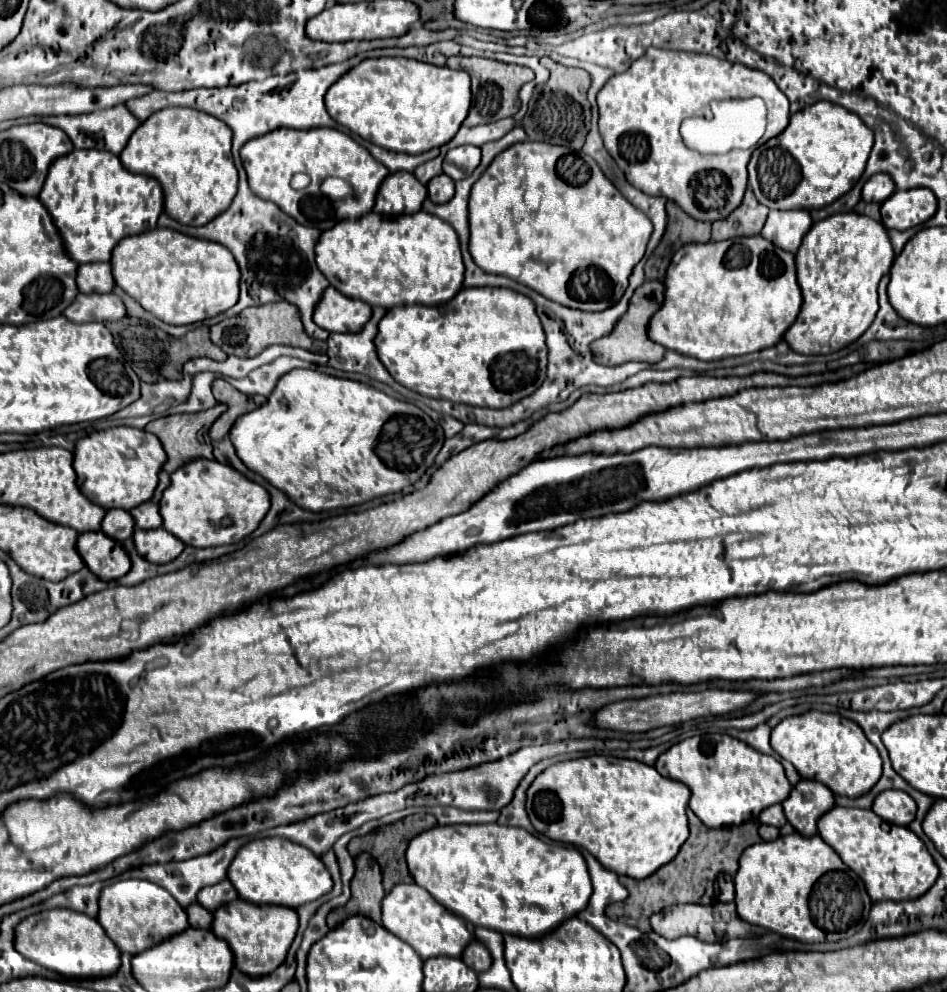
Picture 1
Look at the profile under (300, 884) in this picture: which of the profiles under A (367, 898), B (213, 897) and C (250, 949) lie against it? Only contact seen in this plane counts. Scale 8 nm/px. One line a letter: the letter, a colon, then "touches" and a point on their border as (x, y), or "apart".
A: apart
B: touches (234, 886)
C: touches (267, 904)

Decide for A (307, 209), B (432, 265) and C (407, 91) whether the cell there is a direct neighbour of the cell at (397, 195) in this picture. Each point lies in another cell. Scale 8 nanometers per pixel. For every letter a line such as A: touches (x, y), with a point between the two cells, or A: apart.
A: touches (377, 191)
B: touches (395, 215)
C: apart

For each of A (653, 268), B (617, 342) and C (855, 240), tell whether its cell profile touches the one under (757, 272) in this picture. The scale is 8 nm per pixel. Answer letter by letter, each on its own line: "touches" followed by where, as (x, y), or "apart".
A: touches (689, 242)
B: touches (653, 316)
C: touches (801, 296)

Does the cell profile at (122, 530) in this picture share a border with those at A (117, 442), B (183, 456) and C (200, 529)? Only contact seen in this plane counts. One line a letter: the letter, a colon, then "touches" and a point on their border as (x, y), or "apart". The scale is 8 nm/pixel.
A: touches (118, 508)
B: apart
C: apart

